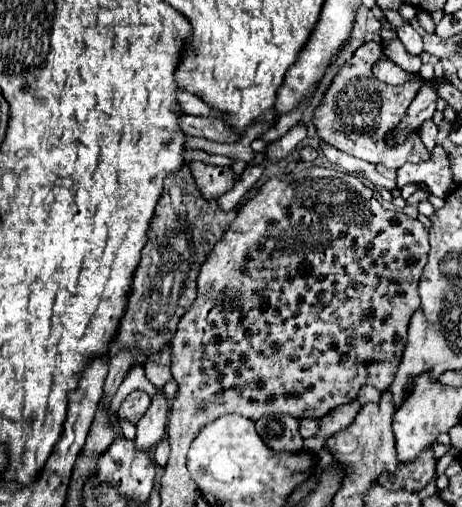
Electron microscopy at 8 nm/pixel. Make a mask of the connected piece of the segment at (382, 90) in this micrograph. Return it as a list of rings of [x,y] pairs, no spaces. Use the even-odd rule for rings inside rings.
[[[367,41],[365,45],[361,45],[353,53],[353,57],[337,69],[333,83],[327,87],[323,95],[321,105],[313,111],[313,125],[317,129],[317,135],[325,143],[373,165],[399,169],[405,163],[423,163],[429,159],[429,153],[417,133],[409,135],[409,139],[397,147],[389,147],[385,143],[387,133],[393,129],[393,125],[397,125],[397,121],[401,121],[401,115],[405,115],[405,109],[419,93],[421,83],[407,81],[405,85],[399,87],[381,83],[377,77],[373,77],[371,71],[373,63],[381,57],[385,55],[379,43]]]

